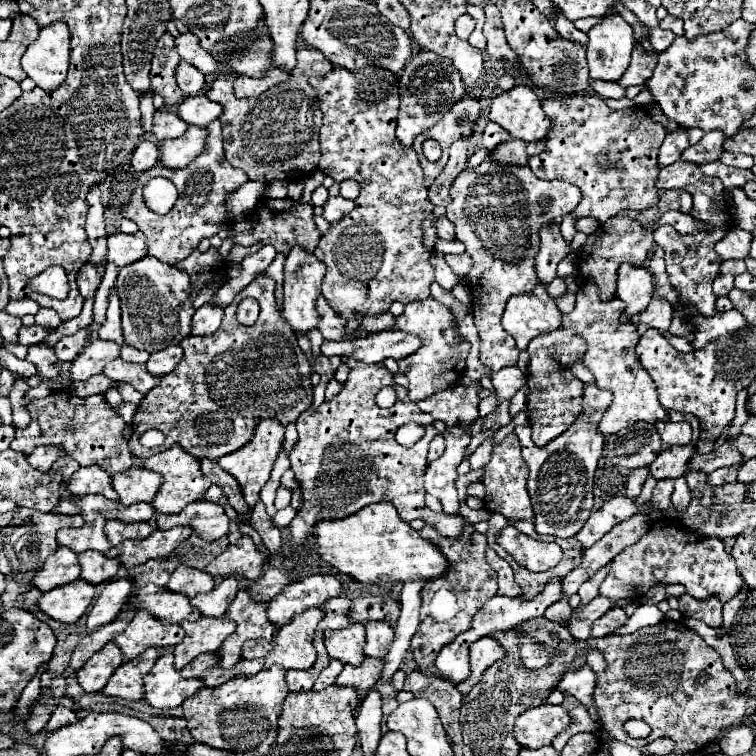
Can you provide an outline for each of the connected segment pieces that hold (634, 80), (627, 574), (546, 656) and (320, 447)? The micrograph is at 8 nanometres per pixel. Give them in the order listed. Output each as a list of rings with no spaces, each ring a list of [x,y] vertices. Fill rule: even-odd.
[[[634,47],[632,51],[632,63],[626,69],[624,77],[618,81],[622,87],[630,87],[630,85],[644,85],[648,81],[648,77],[652,77],[652,71],[658,63],[658,53],[648,53],[644,47]]]
[[[680,519],[656,521],[638,543],[618,553],[612,561],[610,573],[600,585],[600,595],[612,601],[638,599],[658,583],[680,583],[686,587],[686,593],[698,601],[718,597],[722,603],[736,597],[738,591],[744,587],[744,581],[736,571],[736,563],[726,553],[722,539],[698,535],[692,529],[688,529]]]
[[[520,637],[518,639],[518,649],[520,649],[520,661],[528,669],[544,667],[550,661],[550,657],[554,655],[554,651],[546,651],[544,645],[536,643],[530,637]]]
[[[354,357],[346,359],[346,365],[350,369],[350,377],[344,383],[342,393],[332,401],[324,401],[318,409],[306,409],[296,423],[300,439],[290,453],[290,461],[292,471],[300,481],[304,505],[290,523],[292,545],[298,547],[304,543],[318,521],[342,519],[380,501],[392,503],[406,523],[422,519],[444,537],[460,539],[464,533],[464,521],[448,519],[444,513],[432,513],[424,503],[428,445],[438,435],[434,419],[428,413],[422,413],[418,405],[408,399],[408,389],[396,385],[394,375],[384,365],[364,365]],[[386,385],[394,387],[396,403],[390,409],[380,409],[376,405],[376,393]],[[408,421],[418,421],[426,427],[424,439],[410,449],[398,445],[394,439],[396,429]]]

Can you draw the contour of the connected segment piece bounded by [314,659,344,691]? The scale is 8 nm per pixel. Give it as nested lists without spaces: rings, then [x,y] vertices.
[[[332,659],[332,661],[330,661],[330,665],[328,665],[326,669],[322,669],[322,671],[320,671],[320,675],[318,675],[316,683],[314,683],[314,689],[316,689],[316,691],[320,691],[320,689],[326,689],[328,685],[332,685],[332,683],[336,681],[336,677],[340,675],[342,667],[344,667],[344,665],[342,665],[340,661]]]

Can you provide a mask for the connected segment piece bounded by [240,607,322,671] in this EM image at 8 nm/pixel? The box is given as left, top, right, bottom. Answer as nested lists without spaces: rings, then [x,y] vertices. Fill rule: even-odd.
[[[312,607],[300,615],[296,615],[288,625],[284,625],[278,633],[276,639],[272,641],[246,641],[242,645],[242,657],[246,659],[254,659],[254,657],[262,657],[264,659],[264,669],[268,669],[270,665],[282,665],[284,669],[310,669],[316,661],[316,649],[312,645],[312,633],[318,625],[318,621],[322,619],[322,613],[318,607]]]

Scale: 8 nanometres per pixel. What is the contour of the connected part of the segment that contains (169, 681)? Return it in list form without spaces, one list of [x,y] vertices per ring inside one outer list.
[[[164,653],[144,677],[144,699],[158,709],[176,709],[200,689],[200,681],[182,679],[174,669],[174,655]]]

